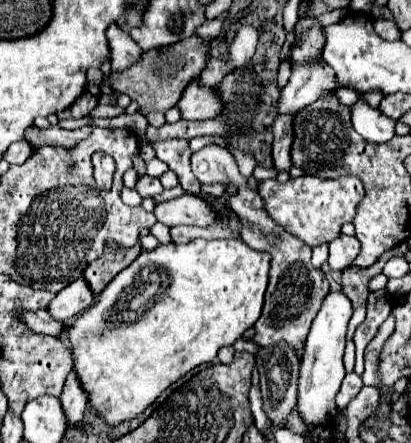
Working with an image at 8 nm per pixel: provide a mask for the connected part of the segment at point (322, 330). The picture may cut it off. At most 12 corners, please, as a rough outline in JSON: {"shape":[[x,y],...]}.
{"shape":[[328,292],[300,362],[306,424],[336,416],[352,300]]}

